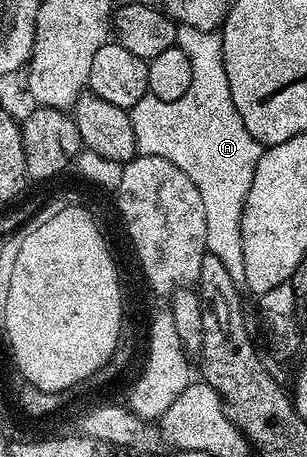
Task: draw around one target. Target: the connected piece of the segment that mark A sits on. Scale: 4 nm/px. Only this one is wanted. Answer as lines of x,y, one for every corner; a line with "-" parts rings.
177,26
176,46
190,57
190,89
178,101
158,101
158,97
144,95
131,108
136,112
136,125
140,127
140,142
136,150
142,155
166,157
198,189
202,195
202,209
206,209
206,241
207,254
218,257
222,266
230,273
230,281
243,285
246,281
246,261
242,261
242,209
246,201
246,193
250,193
250,181
254,181
254,169
262,154
262,145
242,125
242,117
238,117
238,109
234,109
234,101
230,97
230,83
226,81
226,65
222,61
222,41
220,31
207,31
193,27

